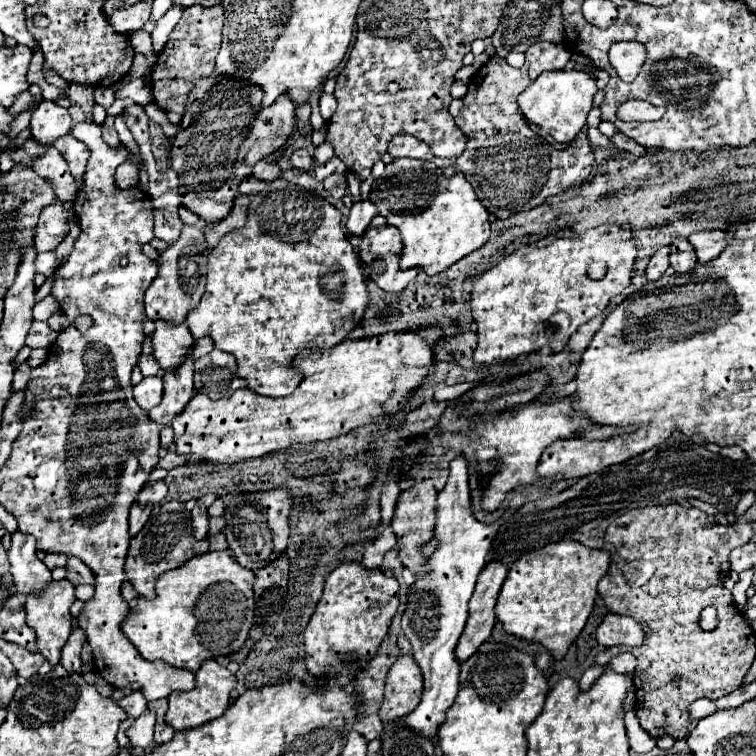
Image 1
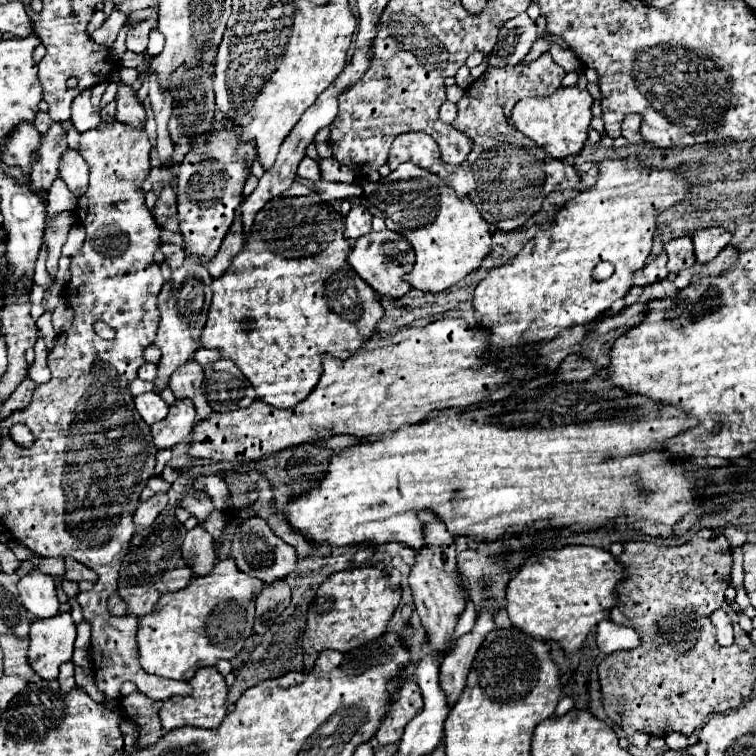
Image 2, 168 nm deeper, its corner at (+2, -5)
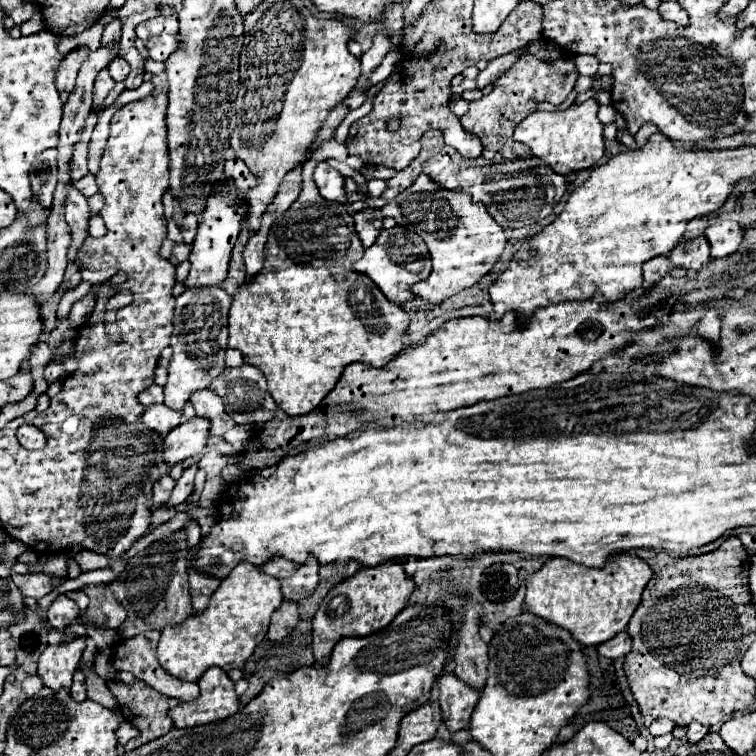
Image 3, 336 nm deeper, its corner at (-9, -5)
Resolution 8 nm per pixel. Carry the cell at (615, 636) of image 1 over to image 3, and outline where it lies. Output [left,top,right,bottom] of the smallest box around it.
[598,631,632,659]

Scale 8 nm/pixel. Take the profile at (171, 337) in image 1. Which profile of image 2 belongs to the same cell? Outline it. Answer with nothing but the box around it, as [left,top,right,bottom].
[171,359,213,420]

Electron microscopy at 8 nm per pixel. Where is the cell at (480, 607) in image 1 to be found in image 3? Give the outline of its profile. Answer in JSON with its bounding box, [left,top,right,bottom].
[438,673,480,733]

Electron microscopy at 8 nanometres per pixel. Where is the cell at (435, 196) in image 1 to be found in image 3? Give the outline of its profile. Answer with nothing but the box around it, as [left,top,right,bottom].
[382,175,506,303]

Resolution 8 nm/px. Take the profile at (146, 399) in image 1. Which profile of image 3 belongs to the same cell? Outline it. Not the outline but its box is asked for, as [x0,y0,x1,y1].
[142,403,182,435]

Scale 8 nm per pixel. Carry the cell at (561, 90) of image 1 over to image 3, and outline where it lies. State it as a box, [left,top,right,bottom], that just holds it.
[514,99,604,175]

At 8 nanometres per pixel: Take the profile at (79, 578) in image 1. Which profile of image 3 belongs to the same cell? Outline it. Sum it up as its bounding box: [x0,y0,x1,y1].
[74,551,108,571]

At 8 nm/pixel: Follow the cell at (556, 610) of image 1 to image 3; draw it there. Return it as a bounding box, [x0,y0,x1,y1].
[524,553,654,645]

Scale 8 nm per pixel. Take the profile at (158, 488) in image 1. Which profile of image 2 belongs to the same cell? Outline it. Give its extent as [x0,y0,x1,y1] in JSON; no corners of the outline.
[141,477,171,501]

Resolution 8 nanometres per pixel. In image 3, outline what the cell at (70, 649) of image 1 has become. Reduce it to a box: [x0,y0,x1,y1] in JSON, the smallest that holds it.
[70,669,86,701]

